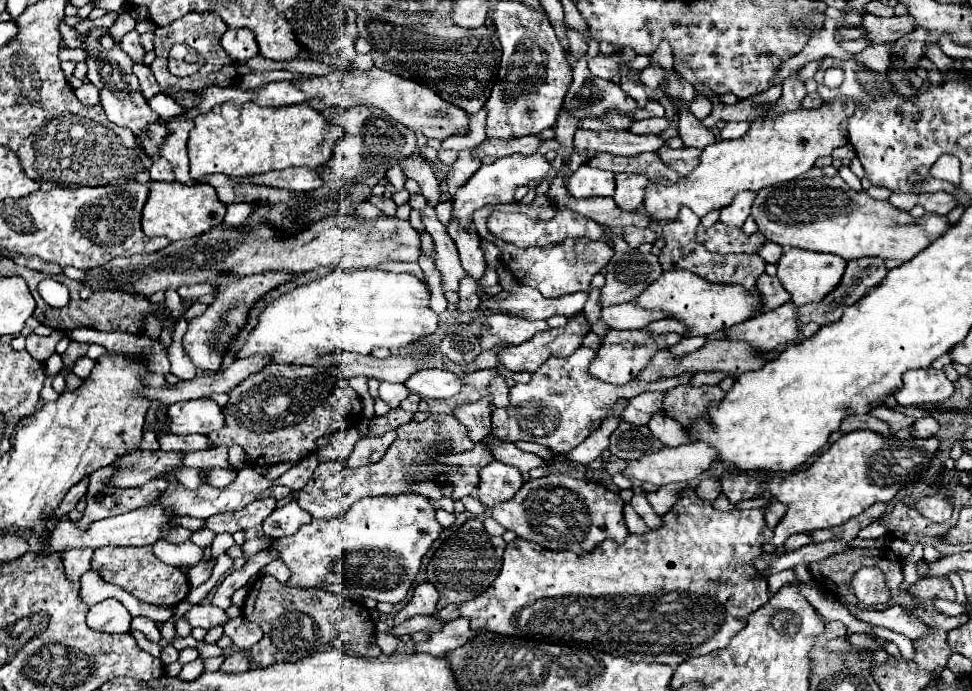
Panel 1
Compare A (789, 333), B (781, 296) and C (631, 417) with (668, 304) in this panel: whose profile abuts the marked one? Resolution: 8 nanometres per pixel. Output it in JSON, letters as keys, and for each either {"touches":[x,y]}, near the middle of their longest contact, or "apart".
{"A":{"touches":[744,320]},"B":{"touches":[761,297]},"C":"apart"}

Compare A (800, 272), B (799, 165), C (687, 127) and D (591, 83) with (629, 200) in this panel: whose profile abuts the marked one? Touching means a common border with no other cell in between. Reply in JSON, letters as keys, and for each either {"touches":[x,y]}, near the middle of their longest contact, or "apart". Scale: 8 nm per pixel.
{"A":"apart","B":{"touches":[645,190]},"C":"apart","D":"apart"}

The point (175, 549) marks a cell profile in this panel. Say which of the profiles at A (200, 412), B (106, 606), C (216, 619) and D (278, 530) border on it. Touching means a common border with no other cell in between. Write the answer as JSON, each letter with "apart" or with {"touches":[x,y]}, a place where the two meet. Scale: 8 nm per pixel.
{"A":"apart","B":"apart","C":"apart","D":"apart"}

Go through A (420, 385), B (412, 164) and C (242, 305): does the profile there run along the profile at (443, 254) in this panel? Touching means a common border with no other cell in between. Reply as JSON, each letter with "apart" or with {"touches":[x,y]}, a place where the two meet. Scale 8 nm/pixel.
{"A":"apart","B":{"touches":[426,201]},"C":"apart"}

